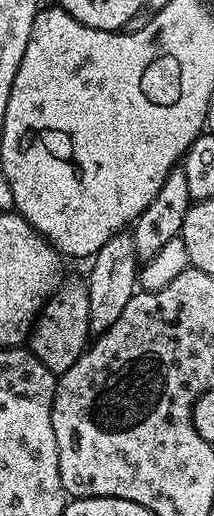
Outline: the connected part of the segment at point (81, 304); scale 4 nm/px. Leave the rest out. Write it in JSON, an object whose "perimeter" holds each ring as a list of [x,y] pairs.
{"perimeter":[[[63,283],[53,297],[38,314],[38,319],[32,325],[32,331],[28,337],[29,351],[34,353],[48,370],[55,374],[61,374],[70,369],[77,362],[84,349],[87,347],[86,335],[90,332],[92,321],[88,310],[88,294],[85,283]]]}

